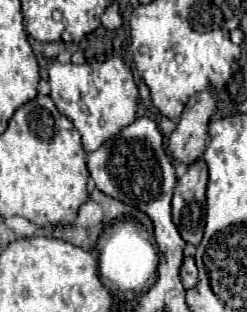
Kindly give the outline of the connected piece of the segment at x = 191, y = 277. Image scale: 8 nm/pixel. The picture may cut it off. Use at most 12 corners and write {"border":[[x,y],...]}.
{"border":[[191,256],[183,258],[181,282],[185,290],[197,284],[197,268]]}

